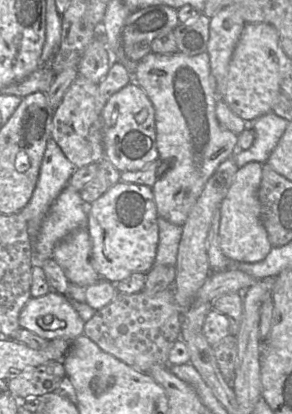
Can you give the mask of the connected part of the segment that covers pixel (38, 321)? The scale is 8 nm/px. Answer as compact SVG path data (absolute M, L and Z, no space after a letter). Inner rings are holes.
M51 290L44 296L31 297L27 301L19 314L19 325L20 328L29 330L47 340L55 338L74 340L83 335L85 321L64 294Z

